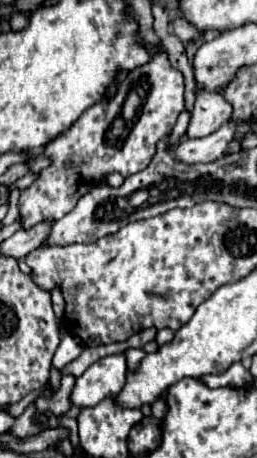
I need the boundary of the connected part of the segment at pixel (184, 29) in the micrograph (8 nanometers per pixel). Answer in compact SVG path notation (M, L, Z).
M173 18L171 20L173 22L173 32L185 42L185 40L197 40L199 36L201 36L201 32L195 28L195 26L191 26L189 22L185 22L185 20L181 20L181 18Z

